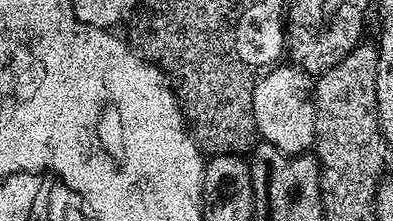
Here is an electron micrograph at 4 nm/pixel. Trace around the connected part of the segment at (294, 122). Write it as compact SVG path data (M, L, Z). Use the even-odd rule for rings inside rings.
M282 62L270 69L254 88L252 98L254 127L257 135L285 156L309 153L314 146L314 90L311 73L290 62Z

